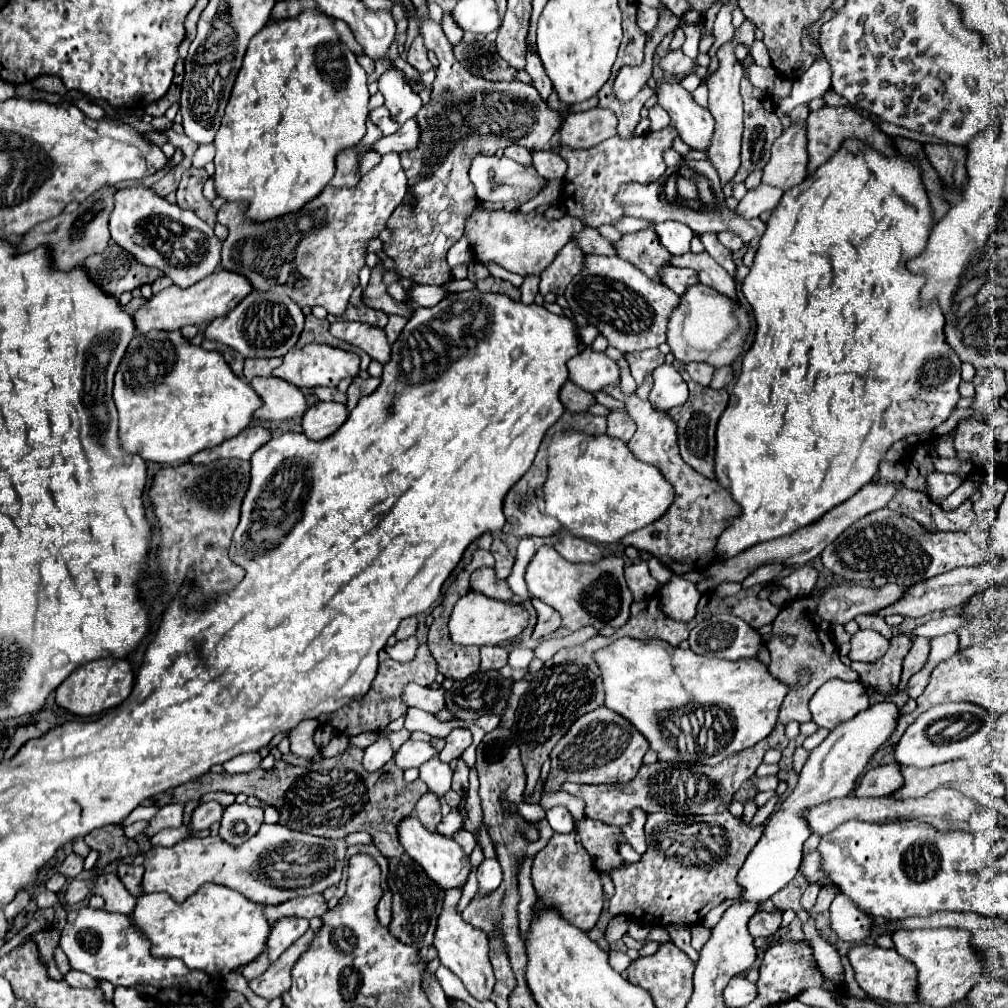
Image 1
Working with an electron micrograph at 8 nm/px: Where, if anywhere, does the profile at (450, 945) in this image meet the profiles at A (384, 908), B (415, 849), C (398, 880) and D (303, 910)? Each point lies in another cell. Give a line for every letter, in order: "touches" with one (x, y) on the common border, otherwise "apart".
A: apart
B: touches (453, 886)
C: touches (438, 917)
D: apart

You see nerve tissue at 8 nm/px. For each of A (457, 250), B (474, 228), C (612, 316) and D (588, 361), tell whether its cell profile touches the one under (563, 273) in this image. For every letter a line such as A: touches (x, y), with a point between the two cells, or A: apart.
A: apart
B: touches (554, 257)
C: touches (575, 274)
D: apart

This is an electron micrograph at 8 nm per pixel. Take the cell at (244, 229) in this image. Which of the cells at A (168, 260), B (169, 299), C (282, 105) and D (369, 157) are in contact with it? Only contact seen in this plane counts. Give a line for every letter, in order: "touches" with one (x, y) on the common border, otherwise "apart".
A: touches (220, 254)
B: touches (240, 274)
C: touches (279, 216)
D: touches (373, 168)

